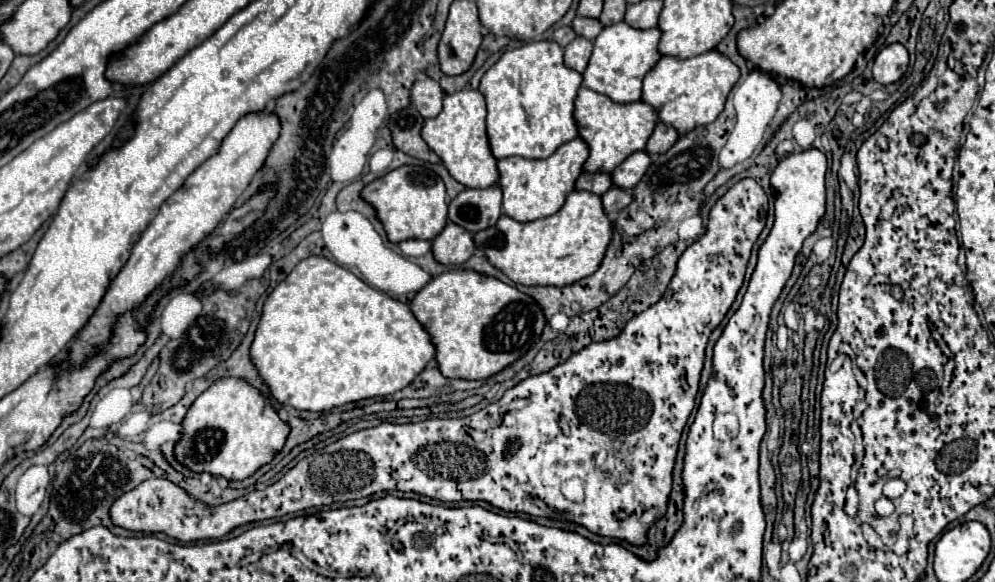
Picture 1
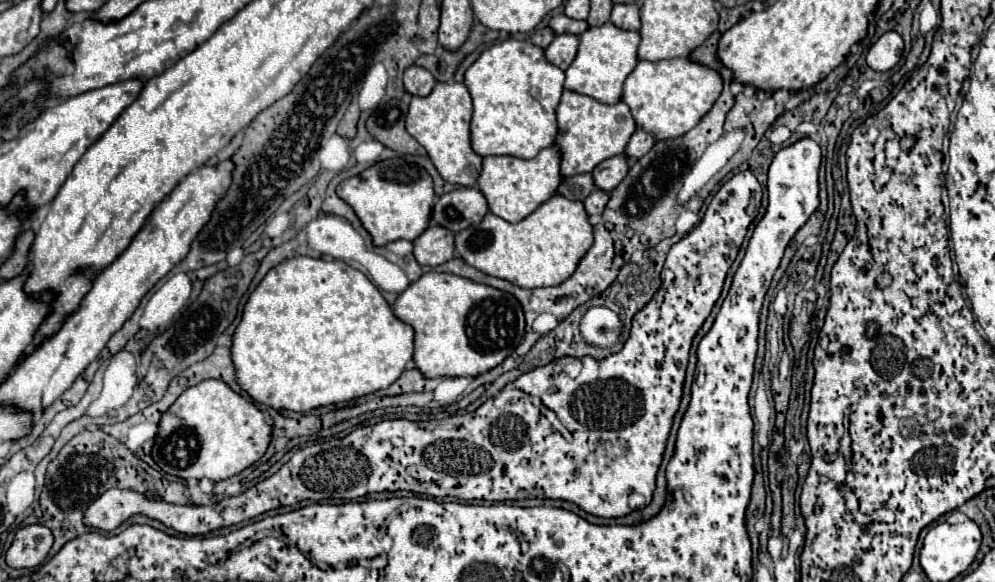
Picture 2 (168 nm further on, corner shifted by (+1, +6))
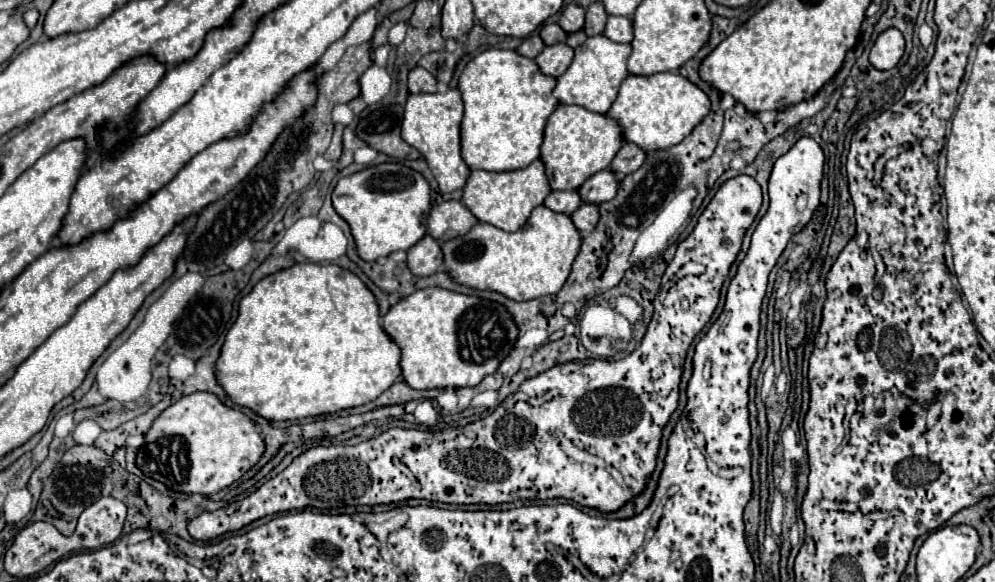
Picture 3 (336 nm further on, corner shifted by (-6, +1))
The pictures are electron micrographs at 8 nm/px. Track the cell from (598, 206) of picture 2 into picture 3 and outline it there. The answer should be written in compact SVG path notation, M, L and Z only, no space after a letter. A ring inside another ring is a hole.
M580 205L580 207L570 215L570 219L572 219L574 227L576 227L582 235L588 235L588 233L596 227L596 223L598 223L598 219L600 219L598 207L596 207L596 205Z

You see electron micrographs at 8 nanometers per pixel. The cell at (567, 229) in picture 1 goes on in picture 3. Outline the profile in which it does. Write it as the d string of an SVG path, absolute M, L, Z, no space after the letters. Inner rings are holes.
M540 205L514 233L488 223L476 223L466 235L442 243L442 253L446 273L452 281L478 291L496 291L514 301L530 301L562 289L572 261L580 251L580 241L582 237L568 215Z

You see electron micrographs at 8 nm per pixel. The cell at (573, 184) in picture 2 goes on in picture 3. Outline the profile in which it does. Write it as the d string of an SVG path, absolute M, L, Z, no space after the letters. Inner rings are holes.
M552 191L546 199L544 199L544 205L556 213L566 213L566 215L572 215L580 205L580 195L578 191Z

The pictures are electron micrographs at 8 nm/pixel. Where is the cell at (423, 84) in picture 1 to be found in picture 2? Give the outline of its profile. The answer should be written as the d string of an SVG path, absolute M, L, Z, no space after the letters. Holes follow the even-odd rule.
M409 66L405 70L405 76L403 76L403 82L405 82L405 90L411 94L411 96L429 96L431 90L435 88L435 78L429 70L421 68L421 66Z

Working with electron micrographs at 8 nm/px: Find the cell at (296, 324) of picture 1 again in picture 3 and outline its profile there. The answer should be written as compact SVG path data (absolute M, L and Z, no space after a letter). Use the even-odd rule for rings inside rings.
M296 263L290 269L282 269L278 273L272 273L264 279L260 279L254 289L242 297L238 305L238 317L230 331L226 333L224 345L220 349L220 357L214 365L214 375L218 385L226 391L226 397L246 409L252 409L256 415L268 419L268 421L292 421L292 419L302 419L302 417L314 417L314 415L328 415L328 413L338 413L342 409L350 407L360 407L376 397L380 397L398 377L400 377L400 349L396 349L396 343L384 333L380 325L380 315L378 315L378 305L374 295L368 291L368 287L348 269L342 269L338 265L320 265L320 263Z

